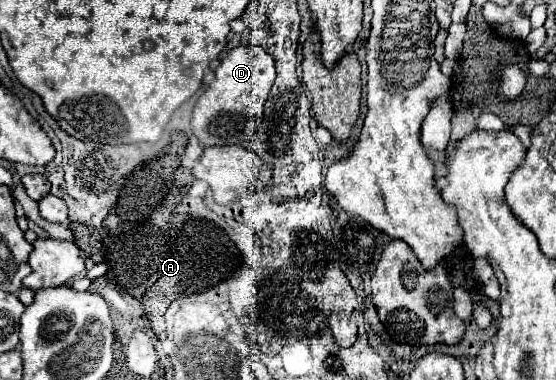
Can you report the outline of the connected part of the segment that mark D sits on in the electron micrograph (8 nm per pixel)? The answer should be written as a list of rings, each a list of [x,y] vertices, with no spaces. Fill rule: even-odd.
[[[238,46],[228,52],[214,72],[214,80],[198,98],[192,112],[192,132],[202,146],[244,144],[250,140],[264,116],[264,102],[276,78],[274,58],[262,46]],[[220,130],[220,142],[218,142]]]

